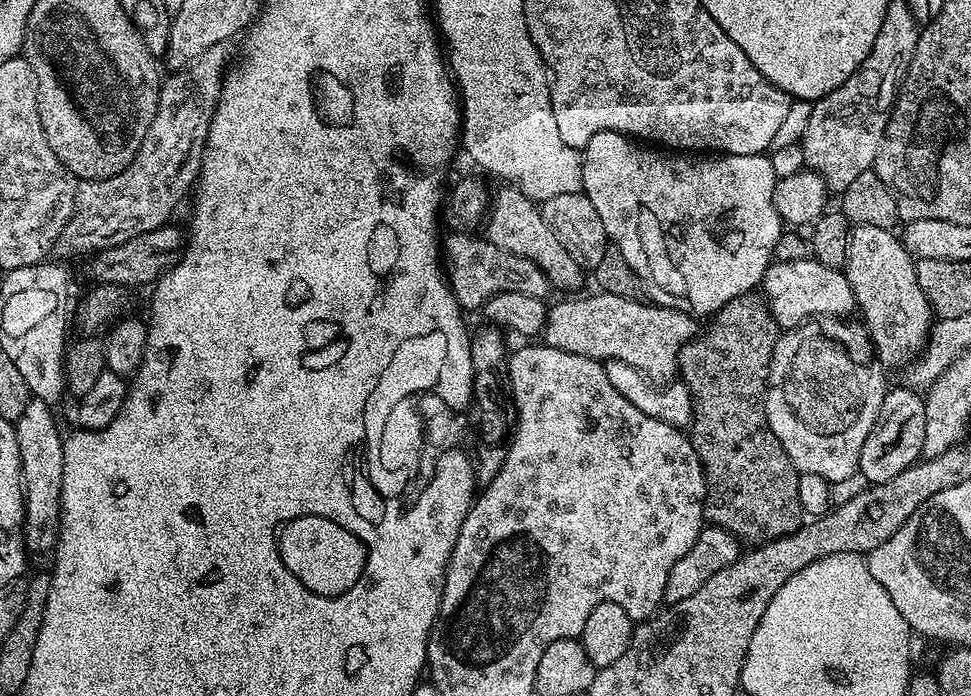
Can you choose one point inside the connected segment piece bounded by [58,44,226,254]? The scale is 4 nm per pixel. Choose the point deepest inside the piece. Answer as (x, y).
(141, 198)

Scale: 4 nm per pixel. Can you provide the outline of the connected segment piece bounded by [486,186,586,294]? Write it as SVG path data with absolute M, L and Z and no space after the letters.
M504 186L491 201L486 212L486 239L496 244L502 250L510 250L510 254L518 254L518 258L530 258L534 266L542 272L553 289L561 288L561 293L572 294L575 288L584 284L585 269L580 263L558 242L558 234L546 222L541 205L526 194L522 194L515 186Z

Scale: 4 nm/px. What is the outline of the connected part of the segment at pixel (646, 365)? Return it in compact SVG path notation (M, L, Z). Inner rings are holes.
M597 291L595 295L584 296L581 300L560 298L564 300L558 301L556 305L553 303L548 309L548 321L544 324L543 343L558 350L566 350L570 354L582 354L591 360L601 362L621 360L634 366L657 386L667 386L673 383L678 376L680 350L690 339L689 316L673 308L663 308L661 304L645 302L643 299L618 298L618 294L606 294L601 291Z

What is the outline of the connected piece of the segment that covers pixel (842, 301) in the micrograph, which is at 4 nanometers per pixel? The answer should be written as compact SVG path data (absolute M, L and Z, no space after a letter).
M815 258L798 261L776 260L769 266L768 273L763 278L762 296L777 329L780 330L796 328L809 318L822 316L840 318L848 314L844 312L856 308L856 299L843 271L822 266Z

